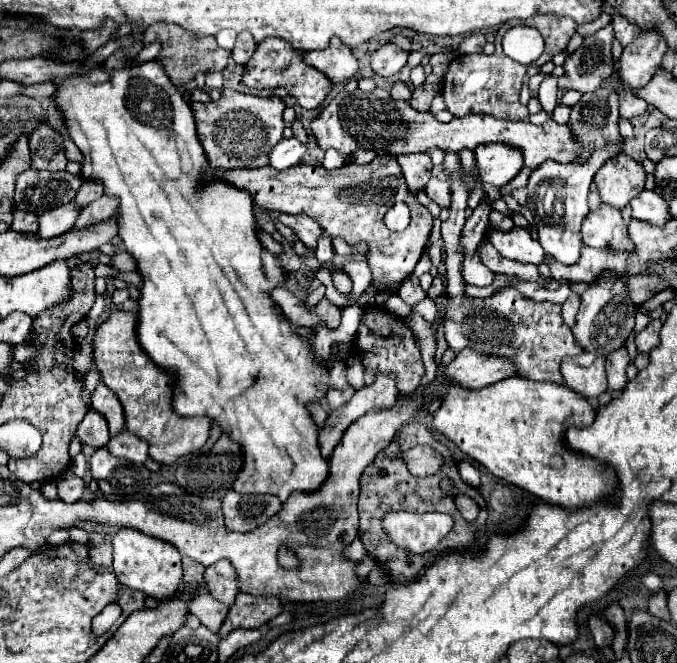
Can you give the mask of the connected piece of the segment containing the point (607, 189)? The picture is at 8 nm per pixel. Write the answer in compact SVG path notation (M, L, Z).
M626 154L606 160L594 176L602 202L622 210L636 194L644 190L646 172L640 162Z

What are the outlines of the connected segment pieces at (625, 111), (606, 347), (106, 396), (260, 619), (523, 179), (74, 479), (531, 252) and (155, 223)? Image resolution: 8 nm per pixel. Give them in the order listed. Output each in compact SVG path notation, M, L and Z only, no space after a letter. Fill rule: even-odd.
M620 90L618 92L620 96L620 116L622 118L634 118L634 116L640 116L648 110L648 104L640 98L636 98L630 90Z
M604 270L594 282L588 284L588 288L580 294L580 300L582 306L576 316L576 326L572 328L580 346L584 346L584 350L588 352L598 354L610 354L618 350L624 338L630 336L636 316L636 306L630 302L628 284L622 280L622 274L614 274L614 270Z
M102 382L96 386L96 390L92 394L92 410L100 412L108 420L110 434L116 434L116 430L124 430L124 410L122 410L116 394Z
M238 594L236 602L230 606L230 612L220 628L220 638L228 636L236 628L248 628L256 630L274 616L278 616L284 610L282 602L278 598L266 598L266 596L252 596L252 594Z
M524 166L520 172L518 172L518 176L516 178L512 178L504 188L500 188L500 192L504 194L504 196L508 196L512 190L516 190L516 188L524 188L526 184L528 184L528 178L530 178L530 172L534 172L534 168L528 168L528 166Z
M72 470L60 474L60 478L56 478L56 484L58 484L58 500L62 502L78 502L86 490L82 478L78 478Z
M514 226L512 230L504 232L498 228L486 230L488 240L494 244L494 248L500 252L500 256L516 260L516 262L532 262L540 264L544 260L544 250L538 240L532 240L530 232L524 228Z
M66 32L60 36L58 40L58 50L50 56L44 58L54 58L60 64L76 64L80 68L80 74L68 76L64 80L52 80L56 86L56 92L50 96L52 104L56 106L56 110L62 114L64 118L64 126L70 134L70 138L74 140L74 144L80 148L84 160L82 160L82 170L80 170L80 178L82 180L90 180L90 182L102 182L104 186L104 194L110 198L116 198L118 204L118 212L116 212L116 224L118 224L118 236L122 238L126 252L136 260L136 270L142 276L142 290L140 296L136 300L138 304L138 326L136 326L136 336L138 342L142 346L142 350L150 356L150 360L162 368L164 372L174 376L174 390L172 390L172 408L178 416L202 416L206 414L212 422L216 422L220 426L222 432L230 434L230 440L236 442L242 450L242 470L238 472L238 478L234 482L234 490L240 494L274 494L280 498L280 502L286 502L288 496L292 492L306 492L312 494L316 490L320 490L320 486L324 484L324 480L330 474L330 464L328 458L320 456L320 444L318 444L318 432L320 428L316 426L308 404L310 402L320 402L326 392L328 392L328 382L330 382L330 356L332 350L330 347L336 343L349 343L355 335L363 314L359 306L349 306L343 309L343 317L341 324L337 329L330 330L324 322L318 322L316 326L312 326L310 336L302 336L294 330L294 324L276 310L276 302L272 300L270 292L278 286L282 286L288 278L288 272L284 270L284 266L280 264L280 258L276 254L272 254L268 248L264 248L260 244L258 232L262 230L256 224L256 216L254 216L254 200L250 196L248 190L236 188L230 182L224 182L220 178L212 178L212 180L204 180L204 166L208 162L206 152L198 140L198 132L196 132L196 122L194 122L194 114L192 114L192 106L190 102L184 98L184 94L170 82L164 66L160 62L144 62L140 66L132 66L128 70L108 70L102 64L94 64L94 66L86 66L86 60L90 58L88 54L84 54L86 48L80 44L80 40L76 40L72 36L72 32Z

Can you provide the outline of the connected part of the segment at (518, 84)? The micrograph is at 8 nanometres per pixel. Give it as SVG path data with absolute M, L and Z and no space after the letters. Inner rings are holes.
M512 20L500 26L500 30L496 32L494 54L466 54L450 62L450 68L442 78L442 96L446 100L446 108L454 116L462 118L468 114L490 114L500 120L524 120L524 106L518 102L518 96L522 90L526 68L502 52L502 36L506 34L506 30L518 24L520 22Z

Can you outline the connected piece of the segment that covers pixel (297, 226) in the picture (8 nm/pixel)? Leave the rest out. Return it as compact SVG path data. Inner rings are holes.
M278 214L276 216L284 226L294 228L296 236L308 246L308 248L316 248L316 242L320 238L320 234L324 234L324 230L312 222L312 218L304 216L304 214Z

